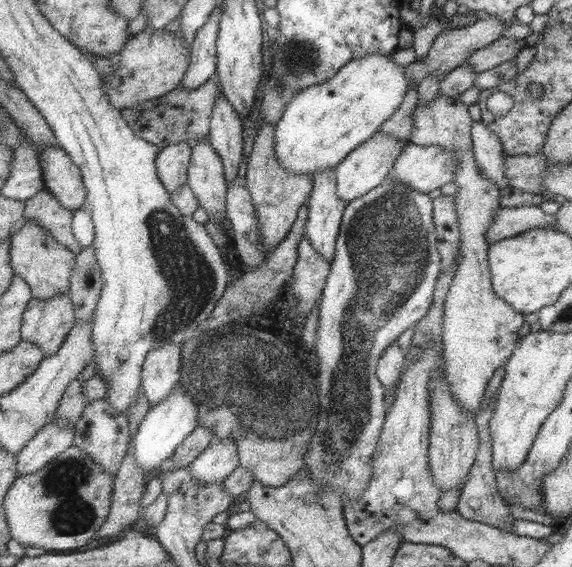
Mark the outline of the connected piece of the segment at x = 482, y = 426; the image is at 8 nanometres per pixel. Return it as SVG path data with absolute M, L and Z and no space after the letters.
M497 393L491 395L487 406L475 415L474 427L478 438L478 449L473 466L468 474L468 481L464 483L463 488L460 490L461 494L459 499L457 499L456 513L465 519L485 523L489 526L497 526L497 528L505 532L513 532L511 531L511 524L513 524L515 519L509 515L508 505L500 497L496 489L496 473L492 469L491 462L491 441L489 438L488 422L490 416L493 415L495 399L497 399Z

